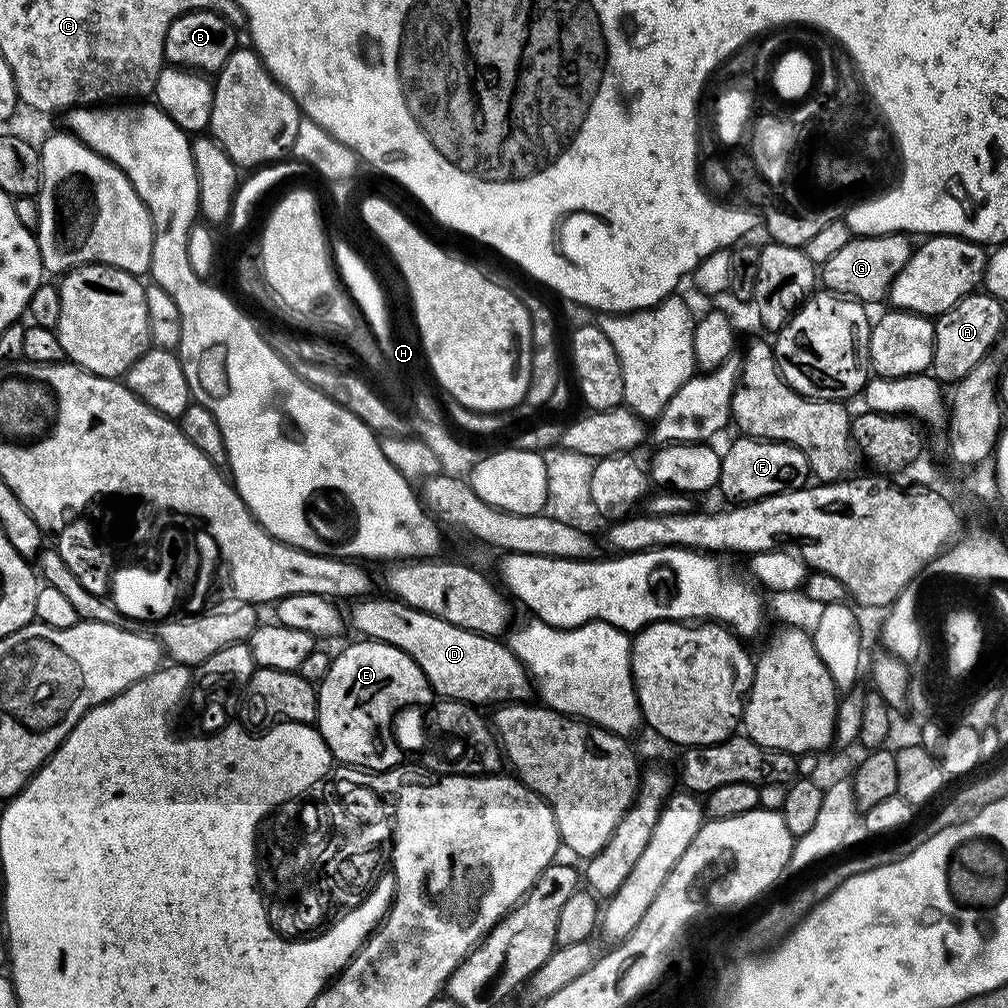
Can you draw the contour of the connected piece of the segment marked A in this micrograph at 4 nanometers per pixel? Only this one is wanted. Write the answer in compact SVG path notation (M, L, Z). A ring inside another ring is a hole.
M973 290L962 297L948 310L935 317L934 352L930 372L944 386L955 385L957 380L966 378L978 362L996 345L1004 324L1005 301L994 298L983 290Z

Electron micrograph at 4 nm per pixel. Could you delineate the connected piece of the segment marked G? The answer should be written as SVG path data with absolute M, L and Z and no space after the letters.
M903 233L879 234L875 237L851 237L820 268L820 282L827 290L847 294L864 304L884 300L890 285L913 254L913 247Z

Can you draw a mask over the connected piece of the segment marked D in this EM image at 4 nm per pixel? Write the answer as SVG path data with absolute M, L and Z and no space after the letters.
M364 598L353 603L352 624L360 631L361 637L369 640L379 640L382 644L389 644L410 657L416 663L417 669L428 679L428 684L437 692L437 697L446 700L462 700L465 704L481 706L480 704L499 705L501 702L524 702L533 695L534 684L525 664L511 651L507 643L491 636L479 636L465 628L454 626L442 618L429 612L419 612L409 604L395 598L376 600Z

